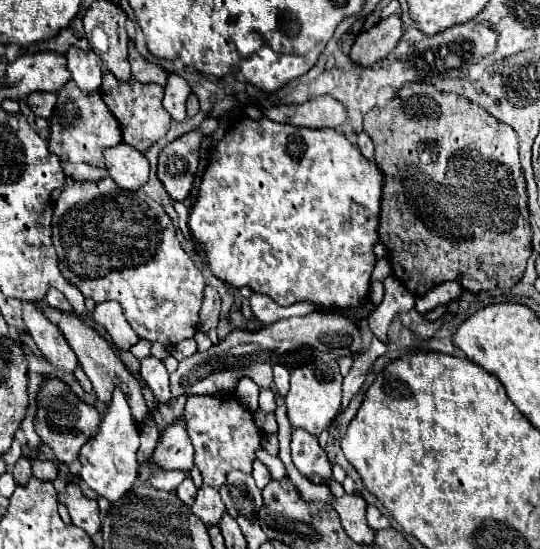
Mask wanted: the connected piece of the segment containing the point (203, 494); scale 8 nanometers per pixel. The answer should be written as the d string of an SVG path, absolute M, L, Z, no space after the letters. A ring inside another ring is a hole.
M202 485L198 489L198 497L196 497L196 503L192 505L192 511L202 519L202 523L206 527L210 527L220 521L220 517L224 515L226 509L224 509L224 503L220 499L218 489Z

